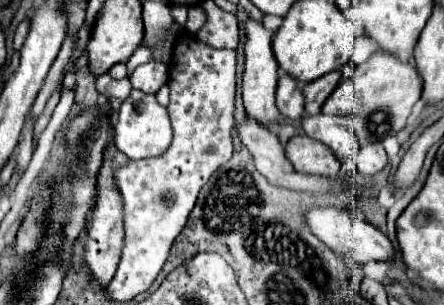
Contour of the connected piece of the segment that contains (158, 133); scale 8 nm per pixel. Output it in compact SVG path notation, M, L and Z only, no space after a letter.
M131 90L125 102L119 108L119 118L115 124L115 146L127 154L131 160L161 156L173 138L173 130L169 126L169 110L157 102L155 96L145 94L143 90Z

